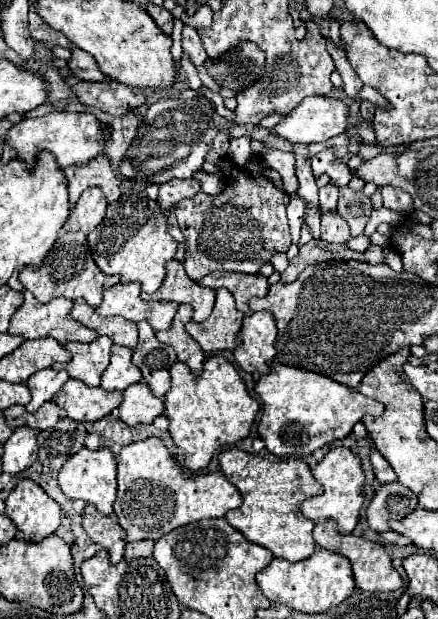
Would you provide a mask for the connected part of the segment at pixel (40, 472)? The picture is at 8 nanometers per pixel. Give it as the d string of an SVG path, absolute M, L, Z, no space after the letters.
M60 419L56 427L38 433L40 455L38 455L38 459L34 461L32 467L28 467L24 473L20 473L20 477L28 477L28 479L36 481L42 489L46 489L46 493L48 493L52 499L56 499L56 501L60 503L60 507L66 511L68 517L74 515L74 511L72 511L72 499L68 499L68 497L60 491L60 487L58 487L58 483L56 483L56 475L58 475L60 467L68 461L68 457L70 457L70 455L76 455L76 453L84 447L86 435L88 435L86 423L74 423L72 419Z

